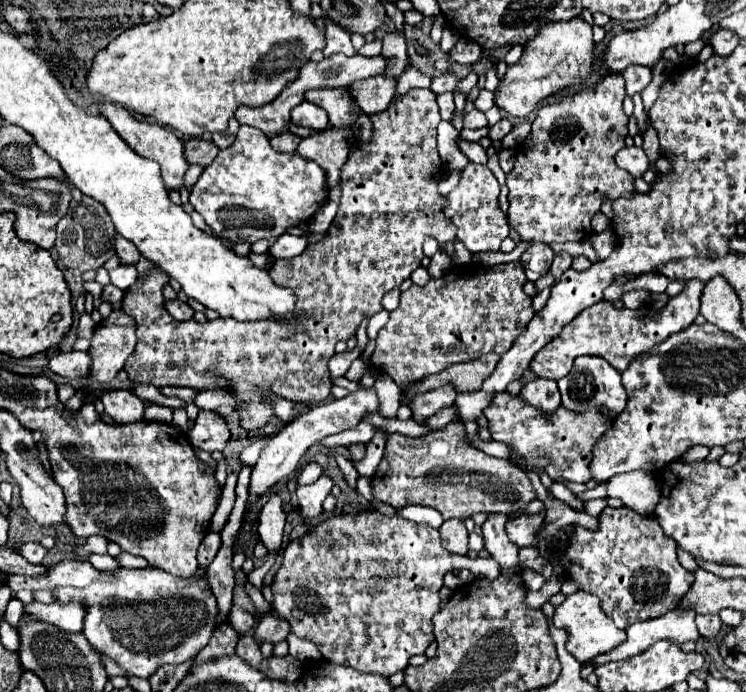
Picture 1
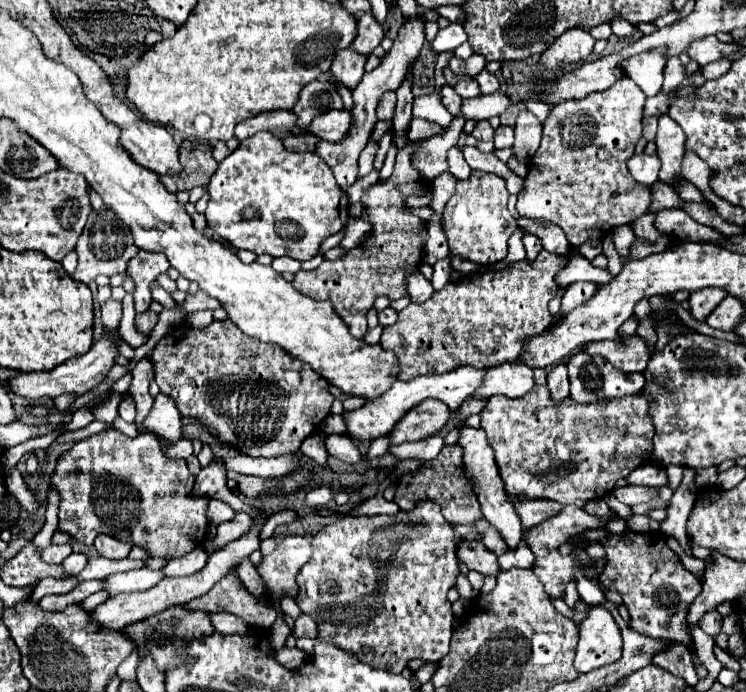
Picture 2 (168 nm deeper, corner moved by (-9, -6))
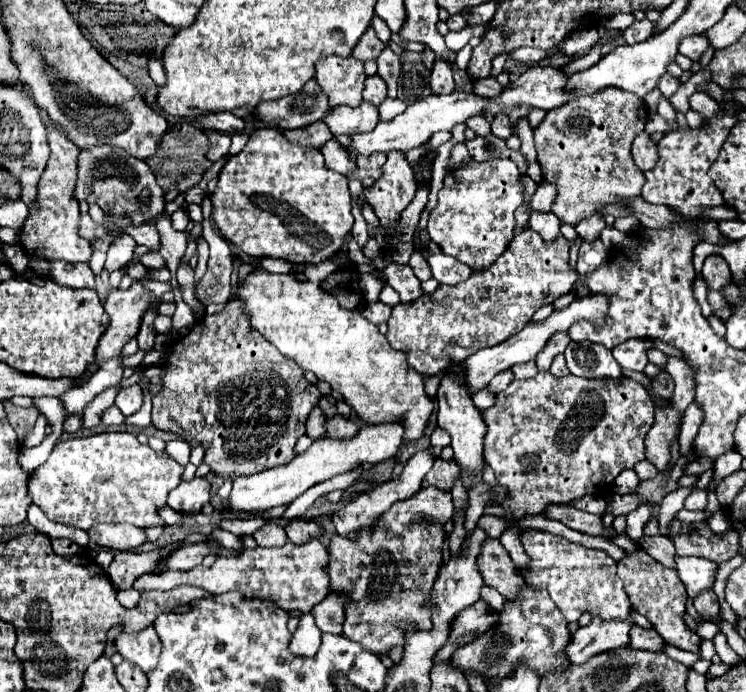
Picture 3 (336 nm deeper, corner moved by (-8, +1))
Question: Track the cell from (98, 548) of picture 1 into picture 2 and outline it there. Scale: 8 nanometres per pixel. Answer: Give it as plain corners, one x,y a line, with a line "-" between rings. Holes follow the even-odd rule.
99,535
93,543
97,555
107,557
107,559
125,559
131,551
131,545
119,541
119,539
111,539
109,535

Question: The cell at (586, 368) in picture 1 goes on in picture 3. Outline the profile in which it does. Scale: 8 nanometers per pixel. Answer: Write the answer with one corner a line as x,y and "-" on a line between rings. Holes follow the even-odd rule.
570,342
564,350
568,370
576,376
596,380
596,378
612,378
618,380
620,364
612,358
612,352
608,348
602,348
598,344
578,344

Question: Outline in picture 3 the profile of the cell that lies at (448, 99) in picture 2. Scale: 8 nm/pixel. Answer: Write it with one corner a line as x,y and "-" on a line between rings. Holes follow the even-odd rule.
436,56
432,76
430,76
430,86
434,94
450,94
454,92
454,78
452,78
452,62

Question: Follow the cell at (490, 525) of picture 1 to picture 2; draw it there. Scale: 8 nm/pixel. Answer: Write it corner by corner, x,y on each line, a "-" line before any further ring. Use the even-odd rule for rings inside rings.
465,425
457,443
465,451
463,465
467,467
467,471
471,471
471,479
475,479
475,491
479,491
479,501
483,503
485,519
489,521
489,525
493,525
501,533
503,541
513,551
521,543
521,523
519,523
519,517
515,515
515,509
511,507
511,503
507,499
507,493
503,489
503,481
499,479
495,455
493,455
493,449
489,445
485,431
483,429
471,429
471,427

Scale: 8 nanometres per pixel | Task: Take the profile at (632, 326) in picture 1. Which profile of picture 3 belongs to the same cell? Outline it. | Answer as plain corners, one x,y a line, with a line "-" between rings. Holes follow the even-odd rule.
712,254
704,260
702,276
706,278
710,290
722,290
730,282
730,268
722,256

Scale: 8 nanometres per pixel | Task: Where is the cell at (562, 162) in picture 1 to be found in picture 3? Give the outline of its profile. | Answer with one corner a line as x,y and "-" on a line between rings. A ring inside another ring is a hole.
606,88
598,96
570,100
554,112
546,112
544,122
534,132
534,142
544,180
558,186
552,212
562,222
576,226
580,220
598,214
606,204
640,196
646,178
634,164
630,148
646,122
644,102
628,92
618,92
618,88

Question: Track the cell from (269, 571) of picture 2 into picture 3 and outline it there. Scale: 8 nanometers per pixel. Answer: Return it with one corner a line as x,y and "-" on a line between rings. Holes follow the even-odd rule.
310,542
304,544
302,548
294,548
294,544
284,544
280,548
254,548
254,550
244,550
240,556
230,556
230,558
218,558
210,568
206,566
196,566
192,570
168,570
164,574
144,574
134,582
134,588
138,592
146,590
172,590
174,586
180,584
192,584
198,588
204,588
210,594
222,594
230,590
240,590
246,592
246,596
266,596
268,600
274,600
276,604
282,604
286,610
298,610
298,612
310,612
320,600
324,600
330,594
330,576
326,574
328,568
328,552
320,542

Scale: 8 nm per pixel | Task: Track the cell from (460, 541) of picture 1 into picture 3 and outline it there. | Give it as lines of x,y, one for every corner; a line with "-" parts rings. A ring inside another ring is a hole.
486,540
486,544
482,546
482,556
478,558
478,566
486,586
496,588
506,600
518,598
524,582
508,552
502,548
500,540

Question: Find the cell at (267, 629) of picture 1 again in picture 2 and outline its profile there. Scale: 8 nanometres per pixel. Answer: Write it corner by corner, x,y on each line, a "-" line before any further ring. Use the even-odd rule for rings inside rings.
301,615
299,619
295,619
295,625
291,627
291,635
295,639
299,639
299,637
315,639
315,621
309,615

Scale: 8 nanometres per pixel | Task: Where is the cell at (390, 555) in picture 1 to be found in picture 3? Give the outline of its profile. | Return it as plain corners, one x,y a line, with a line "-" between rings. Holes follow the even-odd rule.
426,486
418,490
412,498
400,500
386,514
382,514
382,520
378,520
378,528
370,532
370,536
362,536
362,544
350,544
350,540
342,536
332,538
328,572
332,590
342,590
348,596
344,634
350,640
362,644
364,648
370,648
370,652
378,656
384,656
388,654
390,646
404,644
402,628
406,624
416,624
418,628
424,630
432,628
428,602
432,596
434,580
438,576
438,568
442,564
442,542
446,538
442,526
452,518
452,514
454,514
452,494
436,486

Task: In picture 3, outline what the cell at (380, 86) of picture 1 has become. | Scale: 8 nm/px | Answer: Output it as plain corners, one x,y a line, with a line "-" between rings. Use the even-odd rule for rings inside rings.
378,74
368,76
362,96
364,96
364,100
372,102
374,106
380,106
384,102
384,98
386,98
386,82

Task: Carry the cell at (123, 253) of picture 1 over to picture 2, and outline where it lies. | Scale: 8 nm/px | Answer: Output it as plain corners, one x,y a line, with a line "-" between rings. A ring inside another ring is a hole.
139,251
127,267
129,277
135,283
133,297
135,297
135,311
145,311
151,303
151,283
161,275
167,273
169,261
161,253
149,253
149,251

